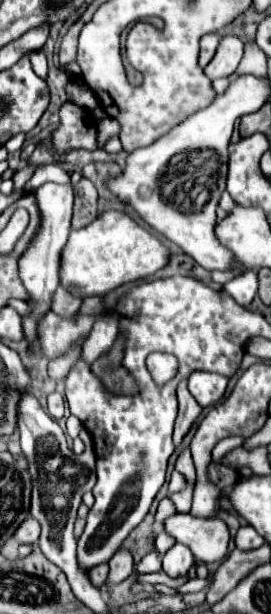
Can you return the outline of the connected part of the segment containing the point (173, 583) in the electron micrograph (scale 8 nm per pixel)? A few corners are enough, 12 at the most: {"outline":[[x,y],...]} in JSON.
{"outline":[[163,571],[139,574],[141,584],[165,584],[177,588],[186,583],[189,577],[171,578]]}

